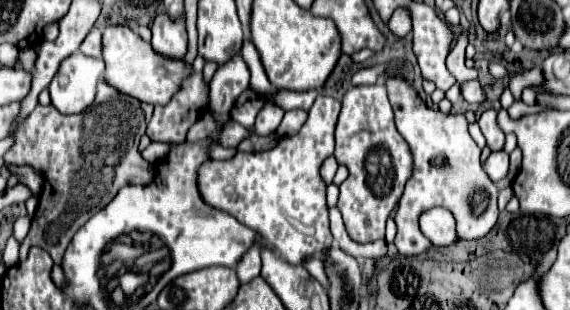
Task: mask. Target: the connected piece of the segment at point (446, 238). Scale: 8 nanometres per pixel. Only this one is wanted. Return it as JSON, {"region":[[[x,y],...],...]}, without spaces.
{"region":[[[434,207],[428,213],[420,217],[420,229],[424,229],[424,235],[436,245],[454,245],[458,241],[456,233],[456,219],[448,209]]]}

